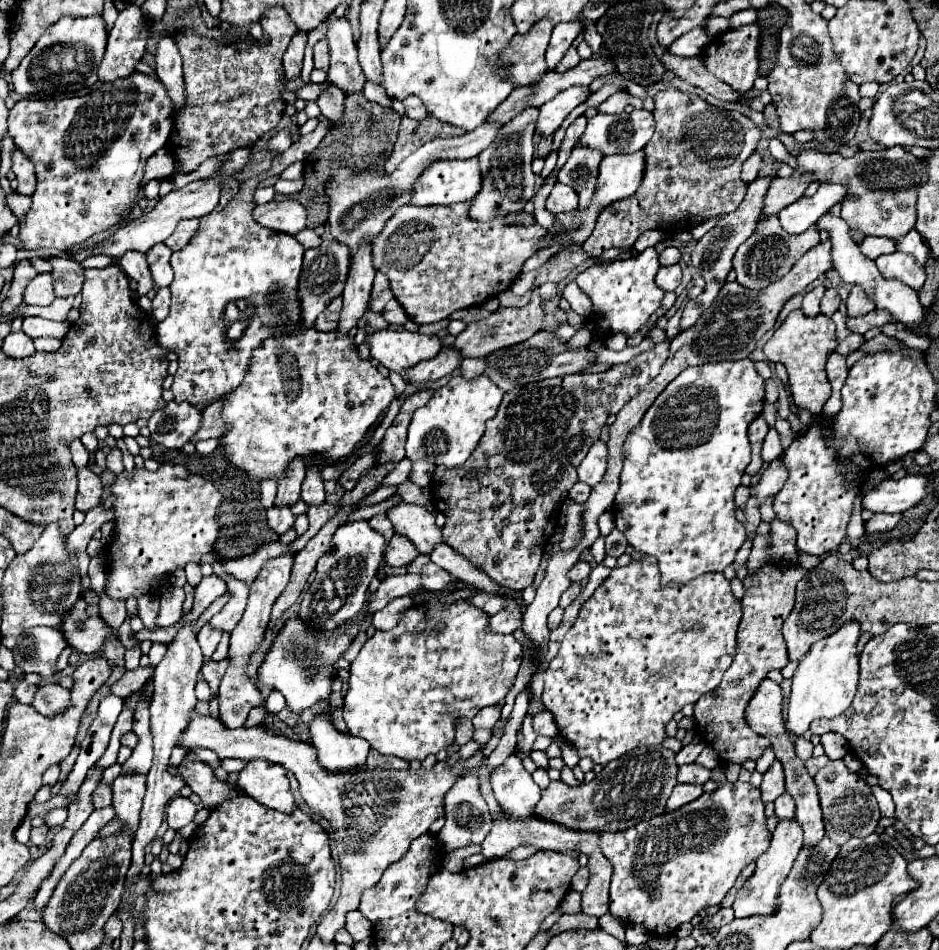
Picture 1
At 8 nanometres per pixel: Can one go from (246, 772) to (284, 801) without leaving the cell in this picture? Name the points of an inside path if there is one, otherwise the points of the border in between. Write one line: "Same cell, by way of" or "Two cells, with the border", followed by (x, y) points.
Same cell, by way of (274, 803)

